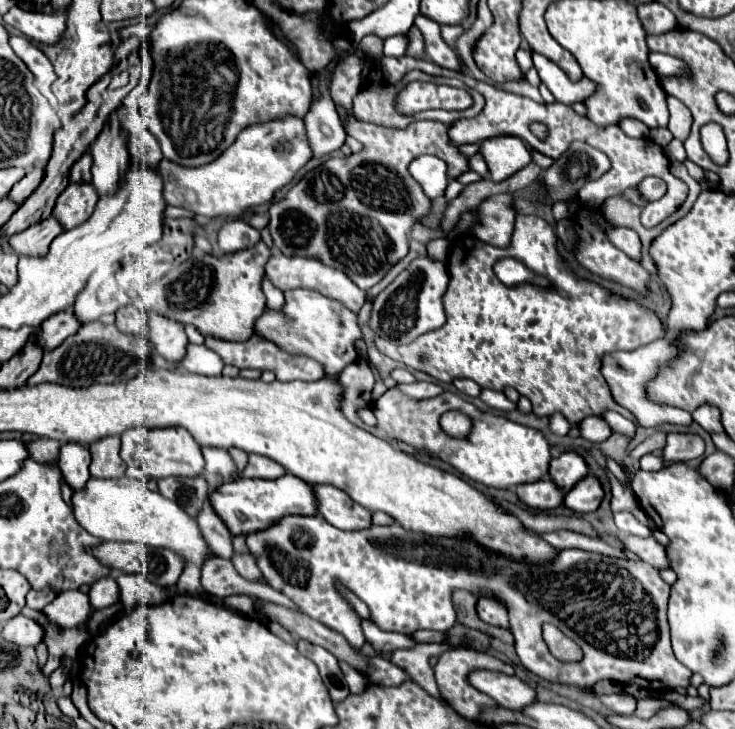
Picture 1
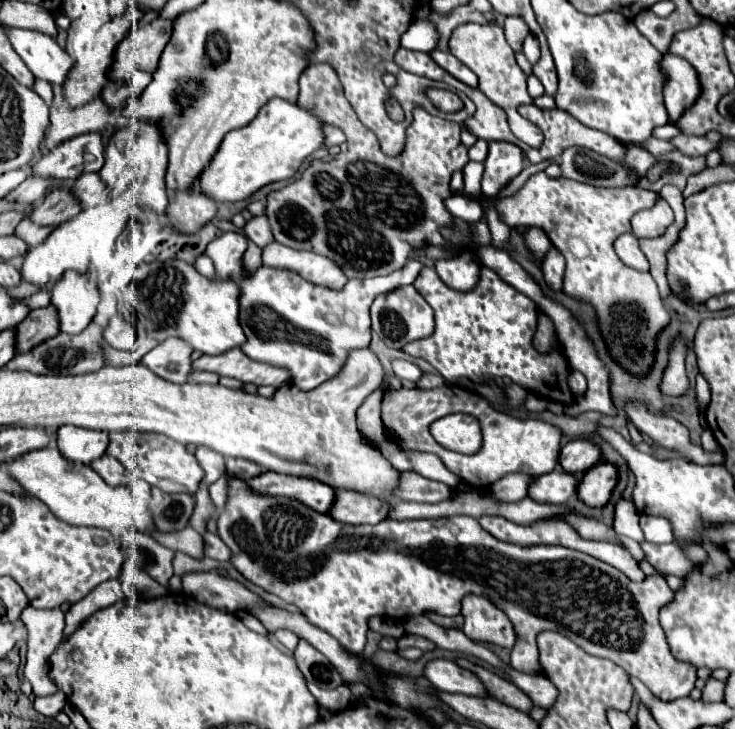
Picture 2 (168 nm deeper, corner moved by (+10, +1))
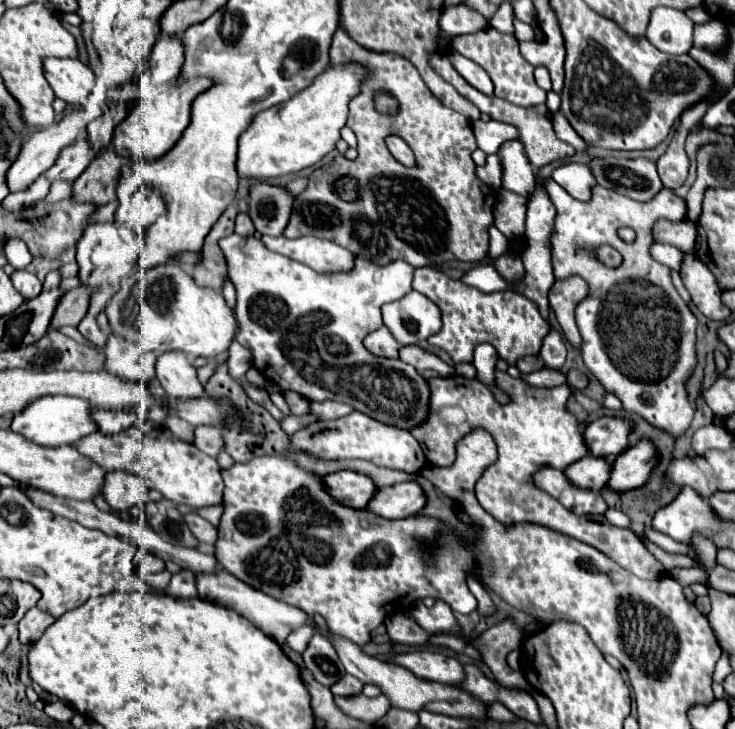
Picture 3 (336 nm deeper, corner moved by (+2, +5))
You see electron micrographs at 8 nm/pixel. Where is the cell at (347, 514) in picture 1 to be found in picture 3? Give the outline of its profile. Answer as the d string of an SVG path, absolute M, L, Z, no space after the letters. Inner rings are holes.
M404 481L376 491L376 499L372 499L372 503L366 509L386 519L396 519L396 517L400 519L420 513L424 505L426 505L426 495L422 487L416 481Z

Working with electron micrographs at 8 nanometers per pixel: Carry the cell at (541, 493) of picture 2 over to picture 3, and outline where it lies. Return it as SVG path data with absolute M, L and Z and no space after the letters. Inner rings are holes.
M588 453L584 459L572 463L564 473L568 475L570 483L574 483L576 487L600 491L608 485L610 479L612 465L608 461L610 459L606 457L594 457L592 453Z

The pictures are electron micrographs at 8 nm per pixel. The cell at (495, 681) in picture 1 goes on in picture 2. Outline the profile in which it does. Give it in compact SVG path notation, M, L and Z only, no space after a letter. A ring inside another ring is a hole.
M448 659L430 661L424 669L424 675L440 691L488 697L488 689L484 687L484 683L472 671L458 667L456 663L448 661ZM472 689L484 689L484 691L472 691Z

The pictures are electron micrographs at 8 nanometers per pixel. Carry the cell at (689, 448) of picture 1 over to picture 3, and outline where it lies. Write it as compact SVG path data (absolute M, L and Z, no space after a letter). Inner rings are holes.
M546 179L546 191L550 193L554 207L556 207L556 223L554 231L550 235L552 245L552 267L556 279L566 279L570 275L580 275L588 281L590 293L588 299L584 299L578 305L578 327L584 339L582 345L582 359L584 365L590 369L590 373L602 383L602 387L608 393L614 393L626 411L634 411L642 415L648 423L654 427L660 427L676 437L680 437L692 421L694 409L688 401L686 381L694 373L694 367L698 363L696 359L696 317L690 311L690 307L682 301L676 287L670 279L670 269L666 265L658 263L650 255L650 247L656 243L654 239L654 225L658 219L668 219L672 223L678 223L686 219L686 201L680 199L674 191L662 189L656 199L650 199L646 203L628 199L612 189L604 189L596 185L592 189L590 201L576 201L570 197L556 181ZM618 227L632 227L636 231L634 243L624 243L616 231ZM596 245L610 245L620 251L624 257L622 265L616 269L610 269L602 265L598 259L590 255L590 249Z

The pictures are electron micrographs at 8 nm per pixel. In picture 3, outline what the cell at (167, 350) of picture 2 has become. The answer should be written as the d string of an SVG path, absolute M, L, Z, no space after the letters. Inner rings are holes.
M180 351L162 353L156 363L156 379L164 391L176 399L196 399L204 395L204 387L196 377L196 369Z

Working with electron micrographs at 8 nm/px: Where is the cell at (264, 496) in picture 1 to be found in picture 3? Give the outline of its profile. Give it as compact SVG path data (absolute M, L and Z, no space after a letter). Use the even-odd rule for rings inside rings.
M336 471L324 479L328 479L328 493L348 507L364 509L376 493L376 483L356 471Z

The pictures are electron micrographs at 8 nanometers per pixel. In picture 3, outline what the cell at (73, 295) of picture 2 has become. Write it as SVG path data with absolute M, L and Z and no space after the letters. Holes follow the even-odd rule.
M106 221L106 223L90 223L82 235L82 239L76 245L76 261L80 265L80 279L82 285L92 287L92 307L88 309L88 315L80 321L78 331L96 347L104 349L106 345L106 335L100 331L96 325L96 313L104 311L108 299L116 293L122 277L126 277L134 267L138 259L138 235L132 227L116 223L116 221Z

